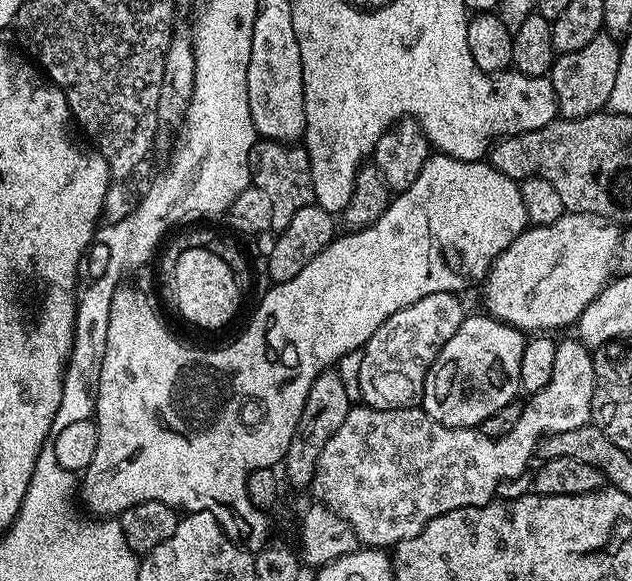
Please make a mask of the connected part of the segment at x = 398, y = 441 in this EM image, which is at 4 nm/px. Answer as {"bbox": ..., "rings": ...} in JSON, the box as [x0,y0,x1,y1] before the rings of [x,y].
{"bbox":[312,339,594,547],"rings":[[[562,339],[558,341],[558,346],[556,347],[556,363],[552,367],[552,379],[548,379],[548,383],[539,393],[529,394],[528,400],[523,404],[520,419],[516,419],[516,427],[512,427],[512,431],[508,431],[508,435],[504,435],[503,437],[492,437],[489,433],[478,427],[473,429],[444,427],[440,423],[436,423],[436,419],[429,417],[420,407],[371,409],[368,405],[361,403],[355,404],[348,411],[344,423],[340,423],[340,428],[336,430],[336,435],[332,435],[332,439],[328,439],[328,443],[324,443],[324,451],[320,451],[320,459],[316,463],[316,471],[314,472],[312,482],[312,490],[314,489],[313,500],[325,505],[326,508],[332,510],[336,515],[340,515],[340,519],[344,519],[349,523],[352,531],[357,535],[359,542],[363,546],[393,547],[400,544],[404,539],[412,539],[412,535],[420,532],[432,519],[444,515],[448,511],[467,509],[468,507],[480,507],[481,505],[486,505],[489,501],[495,500],[498,488],[502,482],[516,480],[526,473],[526,464],[533,459],[534,453],[536,457],[543,437],[551,437],[554,433],[563,433],[564,431],[576,431],[576,427],[584,427],[585,425],[591,424],[590,412],[592,411],[593,390],[594,359],[591,352],[587,349],[587,346],[583,345],[577,339],[571,339],[571,341],[564,341]]]}

